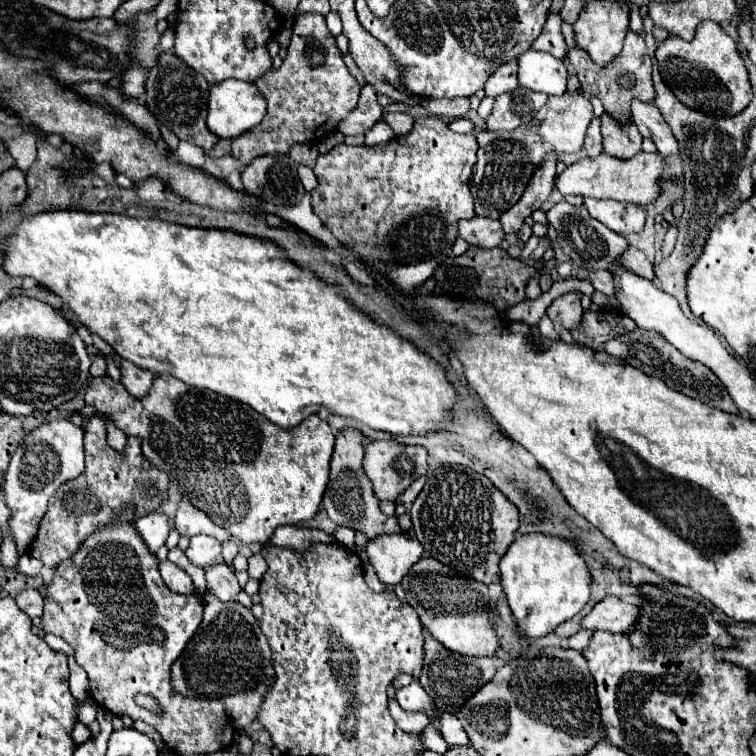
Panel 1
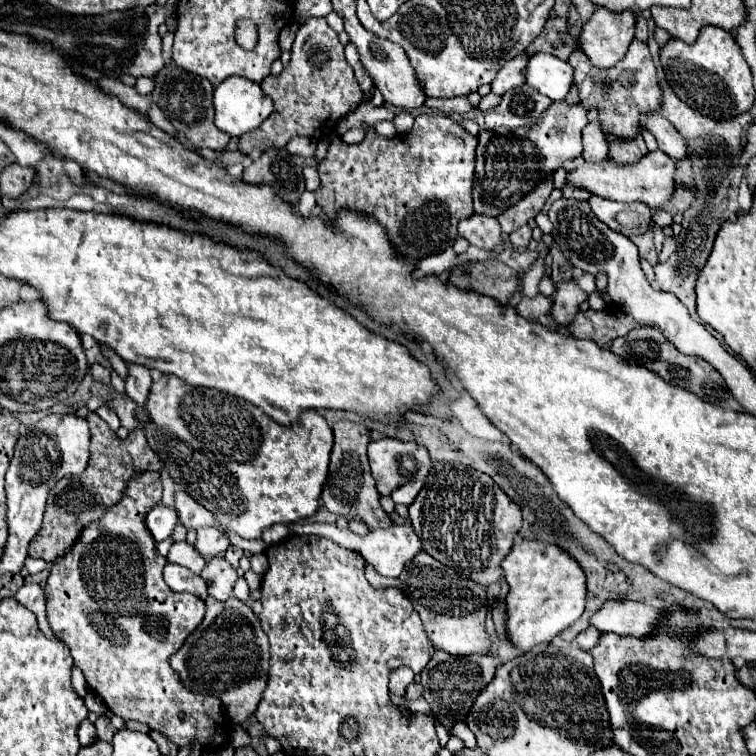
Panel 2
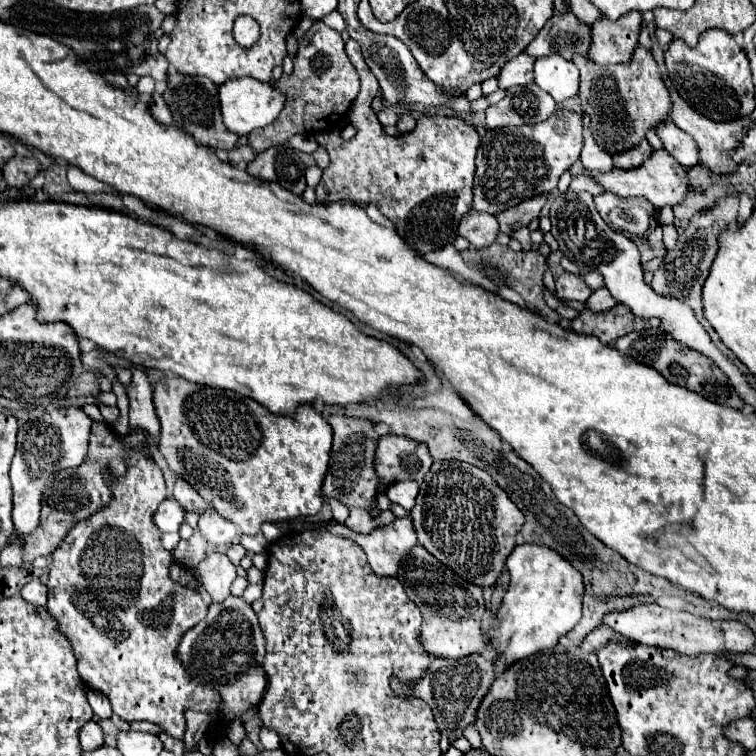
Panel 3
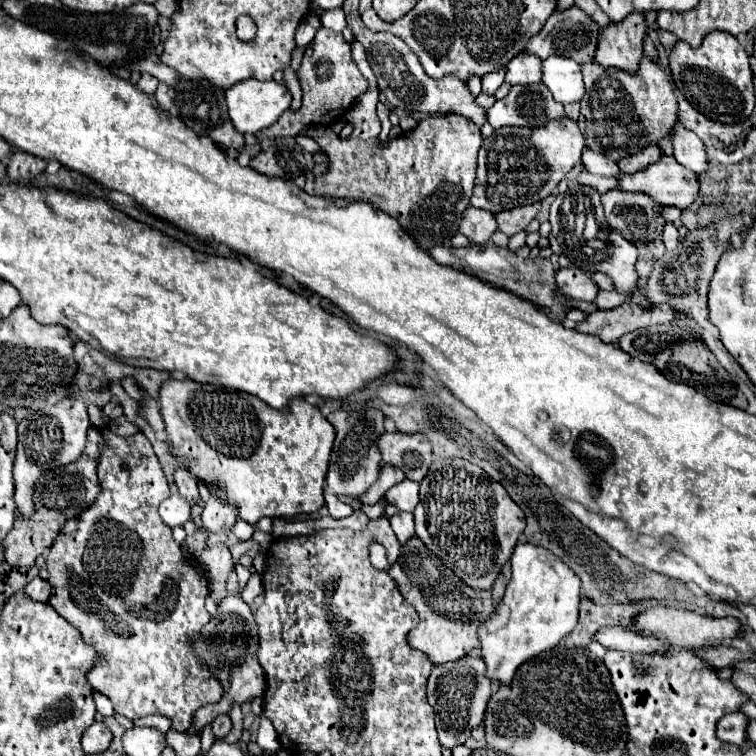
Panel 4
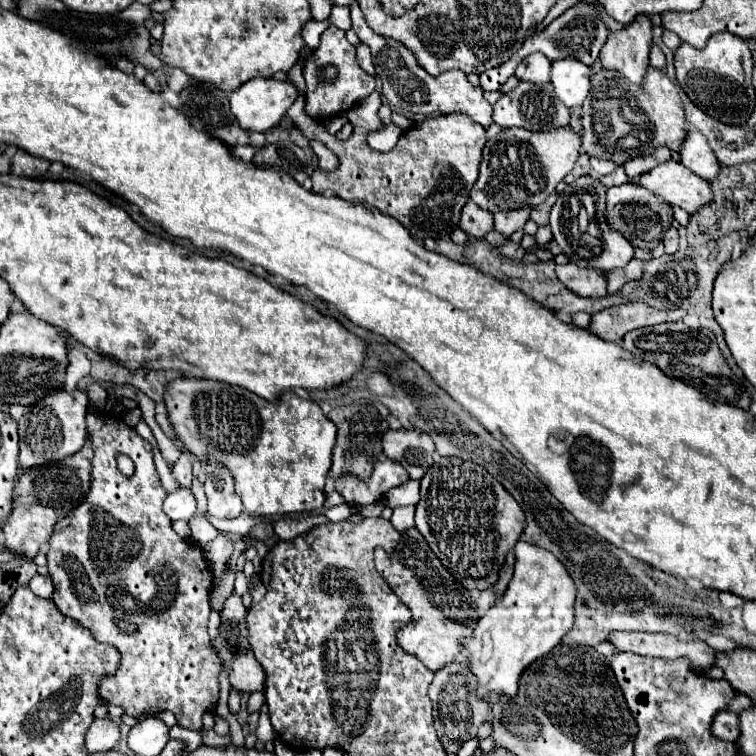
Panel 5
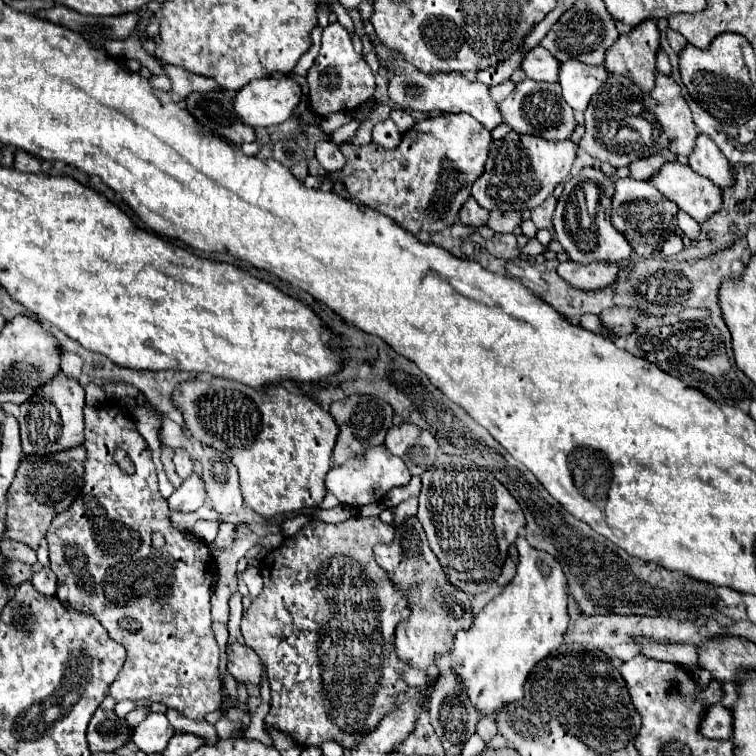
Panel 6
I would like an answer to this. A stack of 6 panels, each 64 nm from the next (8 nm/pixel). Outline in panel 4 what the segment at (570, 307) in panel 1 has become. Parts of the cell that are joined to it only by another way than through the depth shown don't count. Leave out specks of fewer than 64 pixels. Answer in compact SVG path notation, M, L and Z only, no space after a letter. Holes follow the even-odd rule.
M578 266L560 268L556 272L556 282L558 282L562 294L566 294L568 298L574 298L574 300L592 302L600 290L596 286L596 282L590 278L590 274L578 270Z

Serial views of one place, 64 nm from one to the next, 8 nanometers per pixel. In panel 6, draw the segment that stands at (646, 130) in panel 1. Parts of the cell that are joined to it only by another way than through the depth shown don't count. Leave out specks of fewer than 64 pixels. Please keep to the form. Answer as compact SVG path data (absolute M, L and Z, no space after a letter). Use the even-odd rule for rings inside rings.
M700 134L694 154L690 154L688 158L690 158L690 166L694 172L710 178L720 188L734 186L734 166L720 152L720 148L712 142L710 136Z

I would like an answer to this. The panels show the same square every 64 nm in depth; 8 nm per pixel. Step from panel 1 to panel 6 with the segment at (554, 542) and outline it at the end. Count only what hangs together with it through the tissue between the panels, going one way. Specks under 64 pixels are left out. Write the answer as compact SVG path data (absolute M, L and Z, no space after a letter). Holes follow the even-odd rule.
M518 536L520 552L518 572L512 582L490 600L476 616L468 630L458 630L450 650L452 670L460 676L472 706L482 714L494 714L504 704L524 698L524 684L532 668L562 644L568 628L566 576L550 554L530 548Z

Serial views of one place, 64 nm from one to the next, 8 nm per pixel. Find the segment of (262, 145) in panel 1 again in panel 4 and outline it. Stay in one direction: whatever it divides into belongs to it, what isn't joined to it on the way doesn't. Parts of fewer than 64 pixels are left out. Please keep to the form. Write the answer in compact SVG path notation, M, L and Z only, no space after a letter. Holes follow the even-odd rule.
M320 28L314 42L306 48L298 78L300 78L300 86L304 92L302 108L298 112L286 110L278 118L278 122L274 122L274 126L270 126L270 130L258 132L260 140L274 138L274 136L296 136L310 124L330 126L336 122L336 118L346 114L346 110L354 104L354 100L358 96L362 96L368 90L366 78L360 74L356 62L352 60L350 44L344 40L344 36L340 32L334 32L328 28Z

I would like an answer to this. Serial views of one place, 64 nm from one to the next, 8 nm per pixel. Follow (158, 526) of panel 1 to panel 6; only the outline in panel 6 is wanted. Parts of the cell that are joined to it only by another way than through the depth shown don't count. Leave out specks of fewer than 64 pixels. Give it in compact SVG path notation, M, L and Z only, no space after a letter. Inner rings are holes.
M198 472L190 474L184 480L184 484L168 498L168 506L180 512L194 512L204 502L206 502L206 484Z

